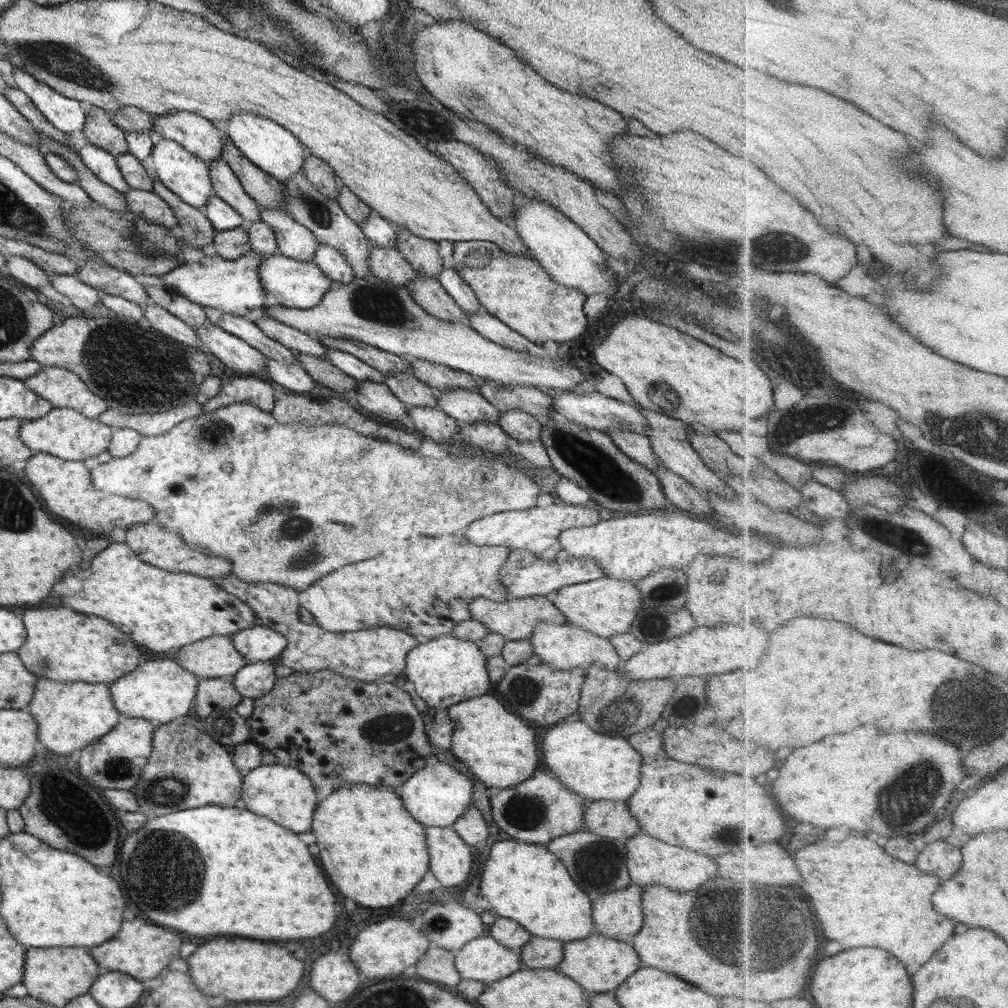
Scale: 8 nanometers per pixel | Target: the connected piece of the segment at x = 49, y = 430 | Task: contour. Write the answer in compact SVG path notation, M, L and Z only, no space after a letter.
M53 407L46 416L36 420L22 419L20 440L30 448L32 454L46 453L59 459L83 462L86 458L95 457L110 446L113 428L98 420L86 418L81 412L70 408Z

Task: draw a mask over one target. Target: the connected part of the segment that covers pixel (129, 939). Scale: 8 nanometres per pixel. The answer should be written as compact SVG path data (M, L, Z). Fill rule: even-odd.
M124 920L120 932L108 940L106 944L92 948L90 956L94 956L96 963L106 971L118 971L134 977L138 981L147 983L166 971L172 960L180 958L182 936L170 932L168 928L158 928L148 920Z

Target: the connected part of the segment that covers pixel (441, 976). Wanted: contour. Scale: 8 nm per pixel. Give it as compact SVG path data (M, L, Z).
M432 946L414 965L410 976L416 976L449 989L454 988L462 980L460 973L454 967L456 952Z

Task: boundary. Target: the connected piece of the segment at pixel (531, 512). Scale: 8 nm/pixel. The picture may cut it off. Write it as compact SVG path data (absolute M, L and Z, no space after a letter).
M556 501L546 507L536 506L521 511L499 512L474 520L464 531L464 536L476 545L507 546L510 550L526 549L536 553L540 559L552 562L561 557L562 545L558 536L562 532L574 527L594 526L600 519L601 513L598 510Z

